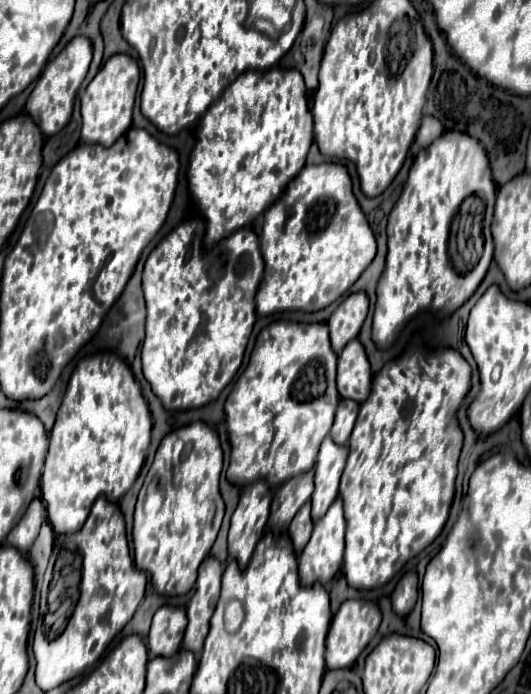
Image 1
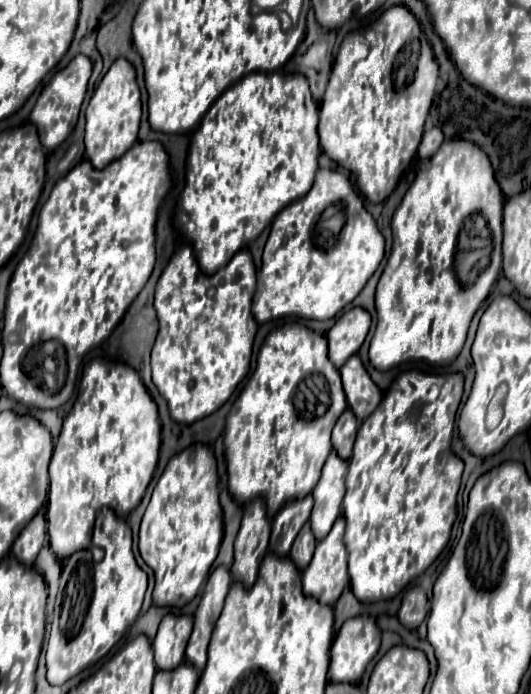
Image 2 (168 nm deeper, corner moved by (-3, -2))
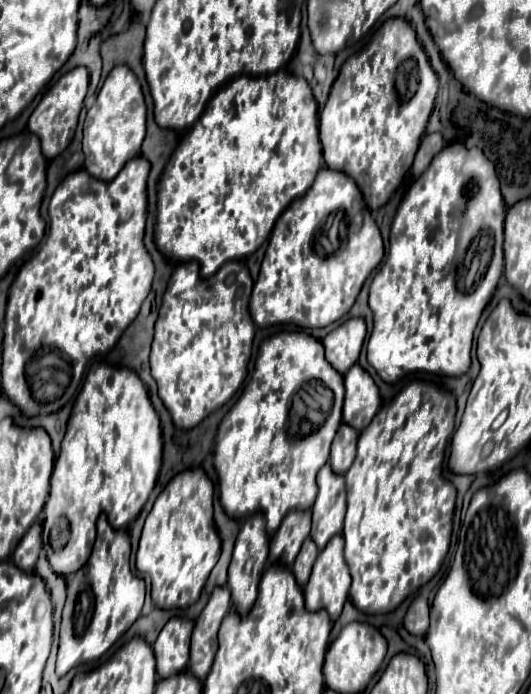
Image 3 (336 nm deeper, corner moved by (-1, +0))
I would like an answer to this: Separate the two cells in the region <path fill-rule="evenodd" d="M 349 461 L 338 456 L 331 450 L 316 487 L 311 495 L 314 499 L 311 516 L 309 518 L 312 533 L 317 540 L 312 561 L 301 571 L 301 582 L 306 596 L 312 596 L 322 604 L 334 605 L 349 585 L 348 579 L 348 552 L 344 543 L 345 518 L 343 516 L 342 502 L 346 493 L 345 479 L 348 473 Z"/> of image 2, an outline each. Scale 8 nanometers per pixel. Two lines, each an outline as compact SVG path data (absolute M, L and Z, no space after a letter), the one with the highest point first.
M331 450L316 487L312 489L314 505L309 521L317 541L323 540L329 534L335 520L343 513L342 502L346 493L348 465L349 461L340 458L336 451Z
M342 515L335 520L329 534L317 541L312 561L301 571L301 582L306 596L312 596L322 604L334 605L349 585L348 552L344 543L345 518Z

